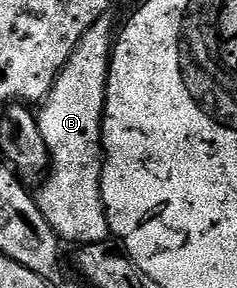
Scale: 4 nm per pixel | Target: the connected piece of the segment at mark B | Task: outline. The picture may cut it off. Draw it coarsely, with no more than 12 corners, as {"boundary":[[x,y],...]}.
{"boundary":[[113,16],[80,39],[37,110],[36,200],[63,242],[111,236],[102,111]]}

